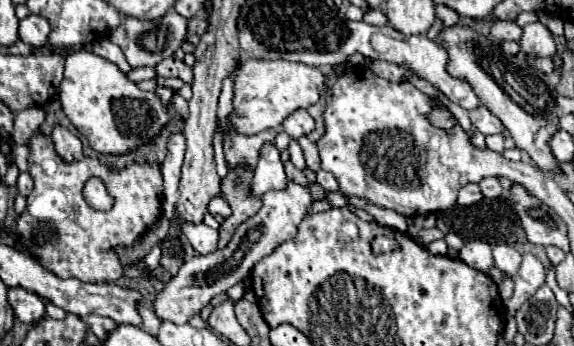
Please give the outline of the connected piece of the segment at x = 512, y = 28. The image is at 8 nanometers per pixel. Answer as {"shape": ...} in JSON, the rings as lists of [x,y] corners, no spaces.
{"shape":[[[494,21],[490,35],[496,41],[518,41],[522,37],[522,29],[514,21]]]}

